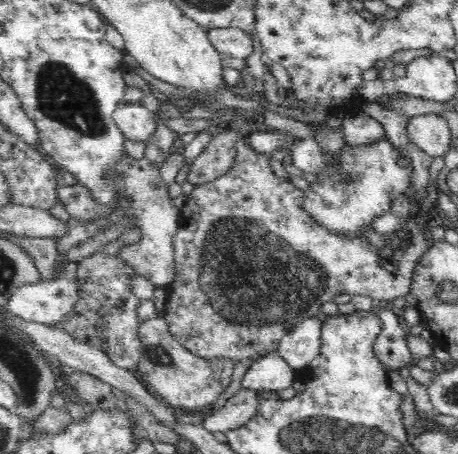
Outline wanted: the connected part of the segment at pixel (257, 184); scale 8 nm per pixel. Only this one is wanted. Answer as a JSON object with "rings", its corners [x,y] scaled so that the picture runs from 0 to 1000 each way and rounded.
{"rings":[[[528,300],[515,313],[517,344],[515,359],[507,372],[493,379],[489,390],[472,394],[445,407],[432,407],[419,421],[419,427],[400,447],[389,471],[389,500],[380,520],[382,548],[382,608],[376,619],[378,634],[365,643],[365,696],[362,705],[369,716],[369,733],[384,744],[393,756],[402,758],[424,782],[437,784],[445,793],[461,791],[498,791],[511,800],[526,795],[557,795],[566,786],[576,786],[581,780],[603,773],[611,749],[629,733],[638,731],[664,703],[677,703],[694,692],[705,667],[729,663],[731,654],[749,645],[766,650],[799,650],[821,663],[860,663],[873,652],[884,652],[897,641],[900,597],[906,597],[910,579],[930,562],[932,551],[954,544],[954,533],[943,524],[926,531],[917,515],[908,513],[908,540],[891,542],[891,593],[873,593],[869,610],[847,599],[830,579],[825,548],[795,518],[775,518],[775,513],[734,513],[712,504],[699,496],[666,460],[664,434],[648,410],[635,401],[609,394],[598,385],[594,366],[590,366],[587,346],[581,337],[559,333],[539,308]]]}

